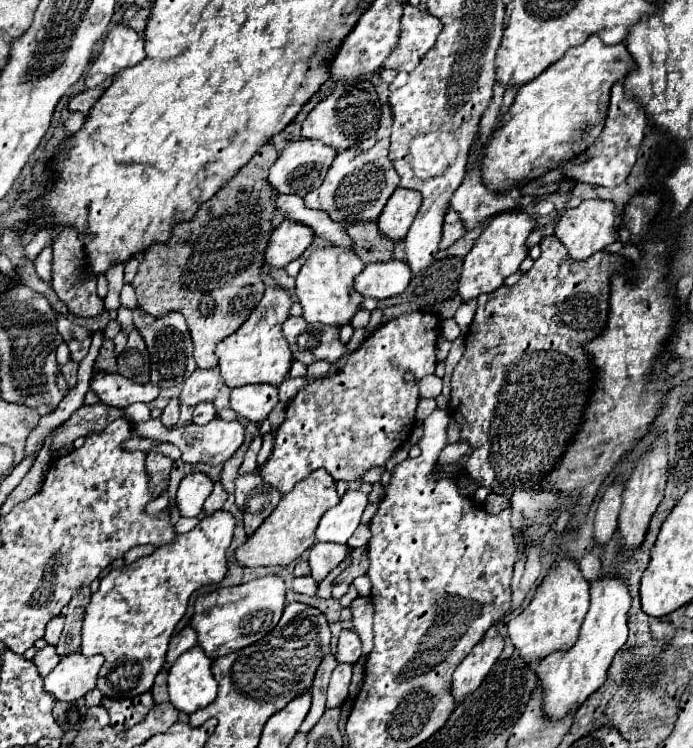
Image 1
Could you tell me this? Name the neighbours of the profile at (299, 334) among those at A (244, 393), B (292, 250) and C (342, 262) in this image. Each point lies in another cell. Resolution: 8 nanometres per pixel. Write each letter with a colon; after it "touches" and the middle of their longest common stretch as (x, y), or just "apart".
A: apart
B: apart
C: touches (319, 323)

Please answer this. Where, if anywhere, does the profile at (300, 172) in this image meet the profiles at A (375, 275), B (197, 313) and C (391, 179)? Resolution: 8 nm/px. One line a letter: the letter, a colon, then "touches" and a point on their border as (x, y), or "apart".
A: apart
B: touches (268, 173)
C: touches (325, 176)

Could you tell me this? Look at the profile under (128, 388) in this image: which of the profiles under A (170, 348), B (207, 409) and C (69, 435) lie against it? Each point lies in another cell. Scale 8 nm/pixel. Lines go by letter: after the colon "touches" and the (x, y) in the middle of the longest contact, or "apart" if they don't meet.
A: touches (155, 384)
B: apart
C: touches (112, 405)

